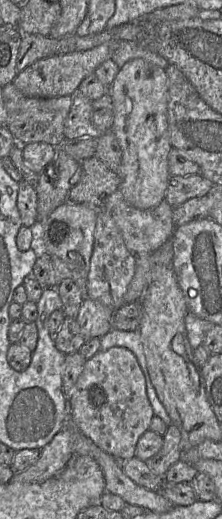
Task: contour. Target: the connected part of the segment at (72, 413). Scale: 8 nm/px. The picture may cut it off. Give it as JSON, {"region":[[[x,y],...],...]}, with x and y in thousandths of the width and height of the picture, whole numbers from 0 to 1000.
{"region":[[[500,669],[446,676],[378,703],[338,744],[297,771],[297,817],[329,819],[374,838],[410,846],[446,863],[509,877],[536,888],[608,879],[613,855],[644,834],[676,825],[694,802],[658,755],[658,730],[626,697],[595,676],[559,669]]]}

